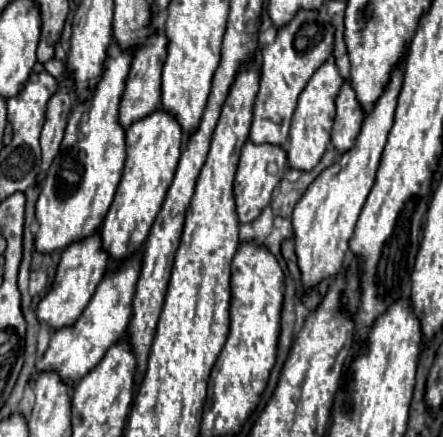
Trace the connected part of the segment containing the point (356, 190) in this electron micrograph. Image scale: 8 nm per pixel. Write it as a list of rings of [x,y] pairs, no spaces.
[[[400,60],[396,68],[392,70],[382,96],[376,100],[374,108],[366,114],[362,130],[354,146],[348,152],[344,152],[340,160],[328,166],[308,186],[306,194],[294,208],[292,224],[294,224],[294,238],[296,238],[296,256],[298,256],[298,266],[302,272],[302,284],[308,290],[316,286],[320,280],[340,272],[344,266],[344,258],[348,254],[348,242],[354,234],[354,226],[364,208],[368,192],[374,186],[382,150],[384,150],[388,132],[394,122],[394,110],[398,104],[402,80],[404,80],[404,70],[402,70],[402,60]]]

